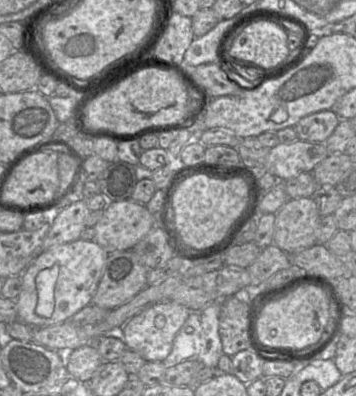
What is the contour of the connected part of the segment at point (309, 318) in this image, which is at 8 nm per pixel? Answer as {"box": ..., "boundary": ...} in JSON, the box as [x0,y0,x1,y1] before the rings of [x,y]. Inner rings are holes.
{"box":[251,285,329,353],"boundary":[[[303,285],[284,296],[261,303],[251,325],[252,342],[262,349],[293,353],[316,342],[328,320],[329,302],[326,292],[319,286]]]}

